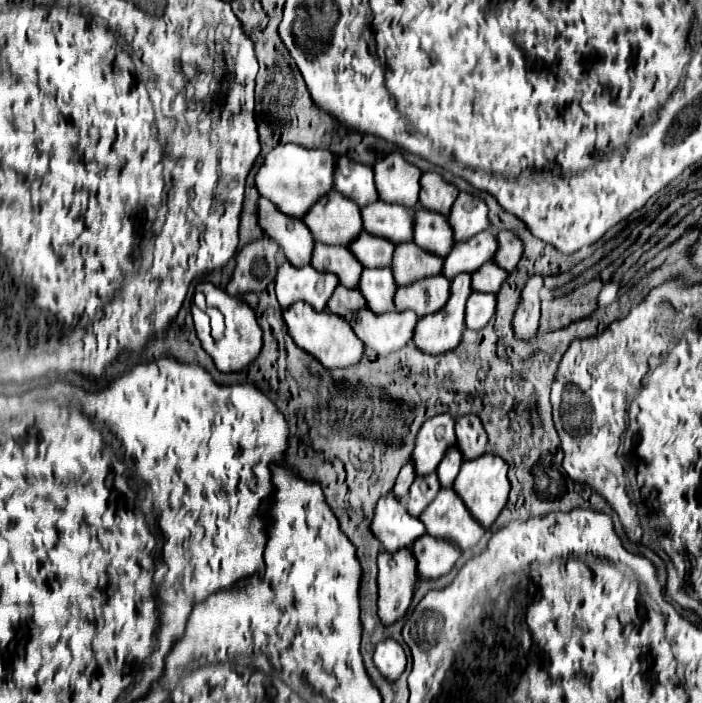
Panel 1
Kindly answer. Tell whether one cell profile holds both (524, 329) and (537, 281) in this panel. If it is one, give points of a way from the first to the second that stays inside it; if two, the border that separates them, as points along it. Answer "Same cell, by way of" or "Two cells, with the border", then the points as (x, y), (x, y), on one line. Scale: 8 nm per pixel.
Same cell, by way of (529, 326), (535, 300)

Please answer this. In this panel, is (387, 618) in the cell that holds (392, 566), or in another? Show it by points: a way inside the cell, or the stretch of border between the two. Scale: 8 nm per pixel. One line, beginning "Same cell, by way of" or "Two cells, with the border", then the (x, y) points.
Same cell, by way of (390, 604)

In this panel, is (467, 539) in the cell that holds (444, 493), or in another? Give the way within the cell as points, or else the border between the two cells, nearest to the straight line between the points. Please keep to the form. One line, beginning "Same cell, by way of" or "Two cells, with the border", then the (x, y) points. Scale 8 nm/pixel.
Same cell, by way of (454, 520)

